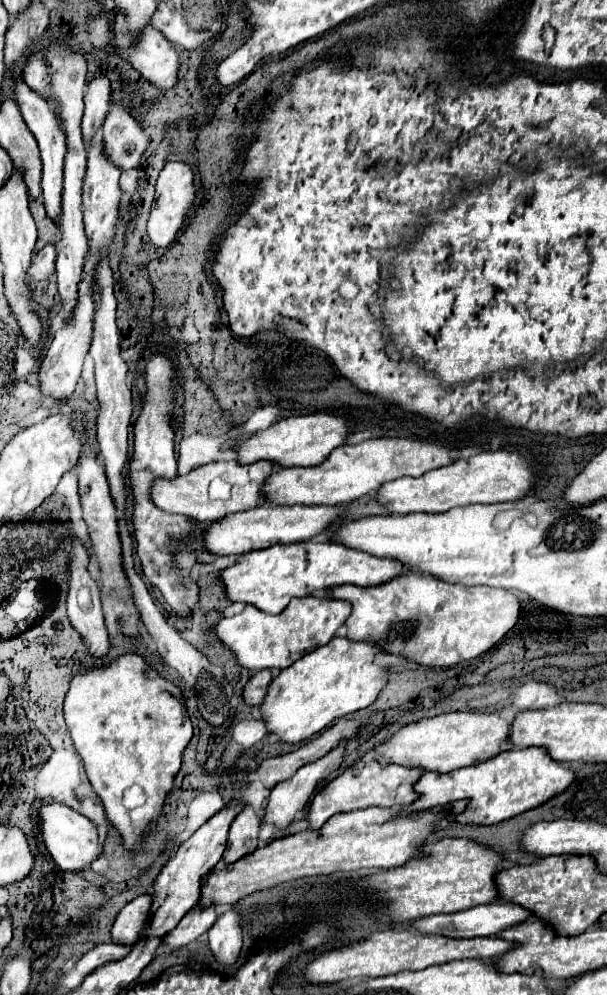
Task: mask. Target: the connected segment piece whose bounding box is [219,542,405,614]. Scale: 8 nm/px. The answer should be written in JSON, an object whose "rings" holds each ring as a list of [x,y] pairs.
{"rings":[[[295,542],[247,552],[233,566],[221,570],[219,580],[225,584],[225,596],[229,602],[251,604],[263,612],[279,614],[295,596],[301,598],[315,590],[329,590],[341,584],[377,586],[403,572],[403,564],[399,566],[387,558],[367,556],[365,552],[351,550],[335,542]]]}

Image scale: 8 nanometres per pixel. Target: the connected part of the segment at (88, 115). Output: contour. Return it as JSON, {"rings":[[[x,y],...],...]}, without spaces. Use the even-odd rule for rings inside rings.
{"rings":[[[97,76],[87,82],[85,90],[85,112],[83,112],[83,138],[85,144],[91,144],[91,138],[101,128],[107,108],[109,108],[109,80],[105,76]]]}

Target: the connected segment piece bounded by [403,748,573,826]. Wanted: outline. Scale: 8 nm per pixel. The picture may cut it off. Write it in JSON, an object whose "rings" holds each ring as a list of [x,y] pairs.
{"rings":[[[513,748],[507,752],[501,752],[485,762],[459,768],[455,772],[437,774],[437,772],[423,772],[421,778],[415,782],[413,790],[419,794],[415,804],[405,808],[405,814],[423,812],[431,808],[451,808],[457,800],[467,800],[465,810],[459,816],[447,814],[445,820],[453,824],[499,824],[503,820],[509,820],[511,816],[517,816],[519,812],[531,810],[543,800],[557,796],[571,784],[573,776],[571,770],[561,766],[559,762],[551,760],[543,748]]]}

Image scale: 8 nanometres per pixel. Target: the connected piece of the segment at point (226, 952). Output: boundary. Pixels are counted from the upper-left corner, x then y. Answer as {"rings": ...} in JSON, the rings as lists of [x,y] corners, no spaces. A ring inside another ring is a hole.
{"rings":[[[227,910],[217,918],[217,922],[209,928],[209,948],[215,960],[223,966],[233,966],[241,952],[241,928],[239,928],[239,912]]]}

